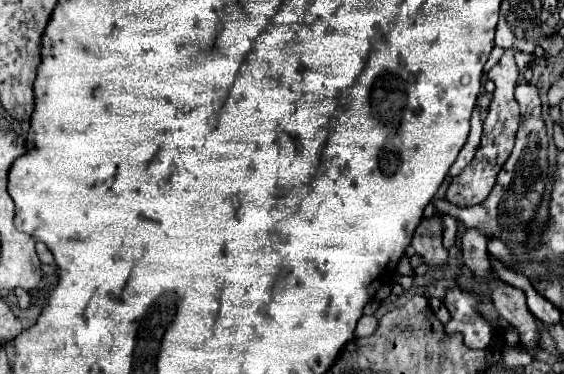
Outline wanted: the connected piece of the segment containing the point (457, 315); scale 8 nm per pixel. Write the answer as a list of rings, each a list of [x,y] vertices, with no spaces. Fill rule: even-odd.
[[[461,288],[449,290],[445,296],[445,306],[451,312],[451,322],[445,326],[445,330],[449,334],[461,332],[469,348],[489,348],[493,340],[493,330],[489,322],[481,314],[477,314],[477,304],[477,296],[467,294]]]

